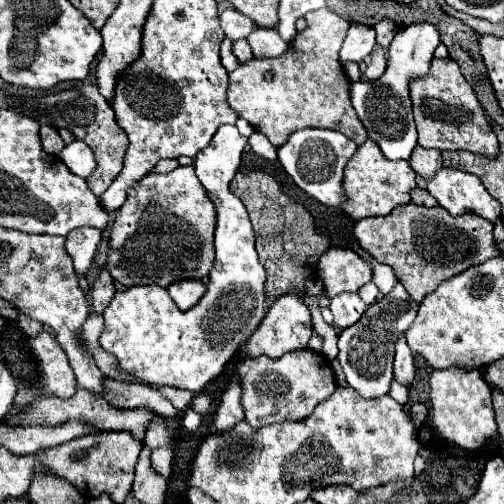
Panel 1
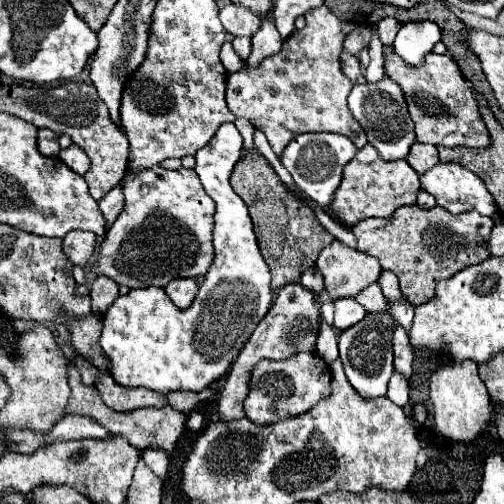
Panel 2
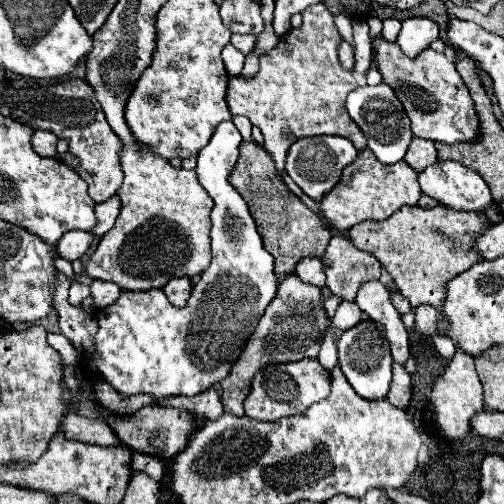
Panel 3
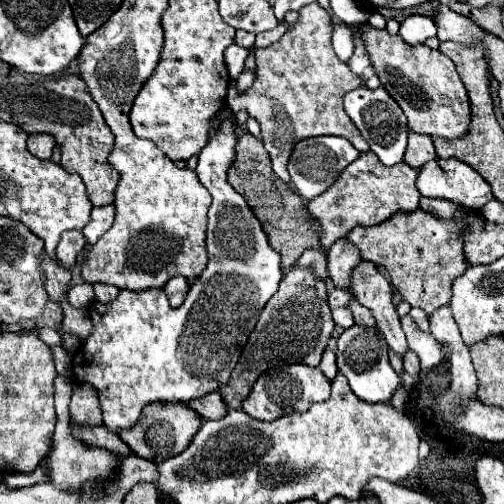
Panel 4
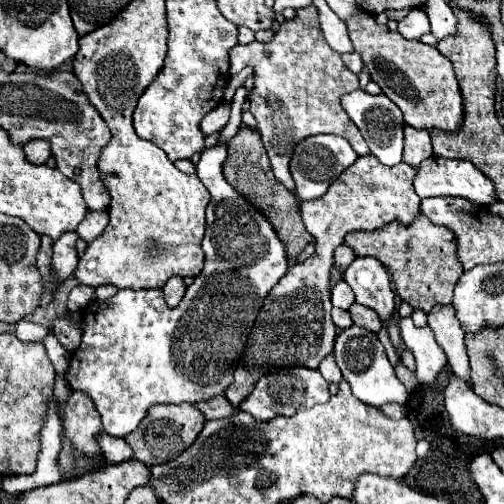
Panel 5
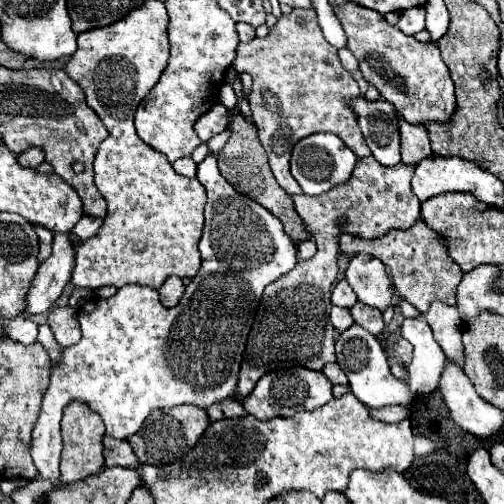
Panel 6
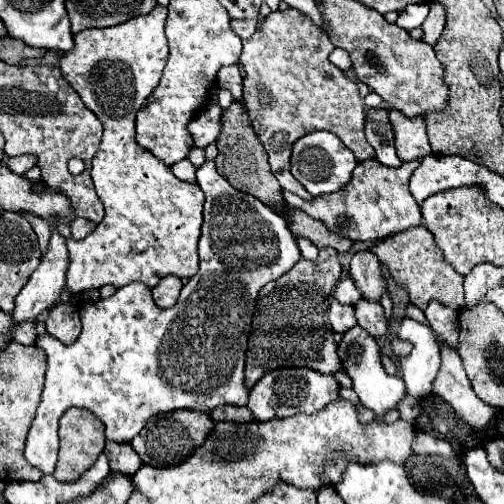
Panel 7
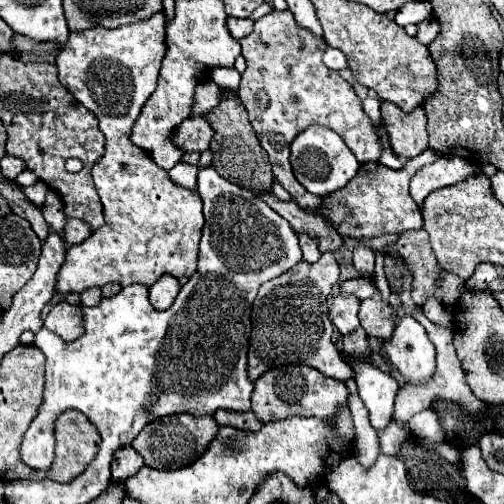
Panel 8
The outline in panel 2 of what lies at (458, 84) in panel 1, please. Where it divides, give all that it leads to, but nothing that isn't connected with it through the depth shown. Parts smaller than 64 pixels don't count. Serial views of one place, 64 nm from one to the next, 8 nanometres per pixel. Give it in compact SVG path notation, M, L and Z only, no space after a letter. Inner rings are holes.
M394 52L384 54L384 70L386 76L396 80L400 84L408 112L414 120L414 132L416 140L424 144L434 146L468 146L468 148L486 148L490 146L488 130L482 122L482 116L478 112L478 104L474 100L470 82L462 76L458 64L450 56L438 56L430 52L424 58L424 64L420 68L412 68L410 64L404 64Z

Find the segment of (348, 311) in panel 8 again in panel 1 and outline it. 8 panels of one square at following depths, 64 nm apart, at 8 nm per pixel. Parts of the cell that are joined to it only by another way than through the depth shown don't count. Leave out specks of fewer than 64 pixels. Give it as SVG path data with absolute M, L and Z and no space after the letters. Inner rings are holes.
M340 294L330 298L330 310L334 314L334 326L338 330L344 330L360 320L366 304L360 300L358 294Z

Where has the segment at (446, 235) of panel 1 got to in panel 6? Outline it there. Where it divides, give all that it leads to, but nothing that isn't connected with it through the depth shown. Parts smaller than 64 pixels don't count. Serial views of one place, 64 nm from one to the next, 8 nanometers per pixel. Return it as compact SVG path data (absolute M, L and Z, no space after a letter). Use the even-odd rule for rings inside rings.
M418 220L408 230L390 230L386 236L374 238L374 240L360 240L356 236L342 234L338 238L338 246L340 246L340 252L352 254L352 256L358 252L364 252L382 260L392 276L396 292L404 300L408 300L414 308L418 308L422 314L430 308L434 300L456 306L456 288L462 280L462 270L448 258L444 240L432 228L428 228L424 220Z

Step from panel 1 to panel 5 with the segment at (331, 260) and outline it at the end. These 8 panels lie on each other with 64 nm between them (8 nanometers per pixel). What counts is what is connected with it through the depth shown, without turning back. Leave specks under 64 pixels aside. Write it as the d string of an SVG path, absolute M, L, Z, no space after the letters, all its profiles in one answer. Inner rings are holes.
M340 246L340 248L336 248L336 252L334 252L334 258L336 258L336 268L340 268L342 272L348 268L348 264L356 258L354 256L354 252L352 252L352 248L348 248L348 246Z

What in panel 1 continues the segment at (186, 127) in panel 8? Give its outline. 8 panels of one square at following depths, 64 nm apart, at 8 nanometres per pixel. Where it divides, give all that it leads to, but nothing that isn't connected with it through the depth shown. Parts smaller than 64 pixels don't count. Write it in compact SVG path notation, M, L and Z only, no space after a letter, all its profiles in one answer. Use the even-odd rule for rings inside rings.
M328 8L306 14L306 20L306 30L298 32L282 56L254 58L230 72L228 104L276 148L280 148L292 132L302 128L340 130L360 146L368 136L350 104L350 80L338 60L338 52L350 24ZM266 72L274 74L270 82L264 78Z

